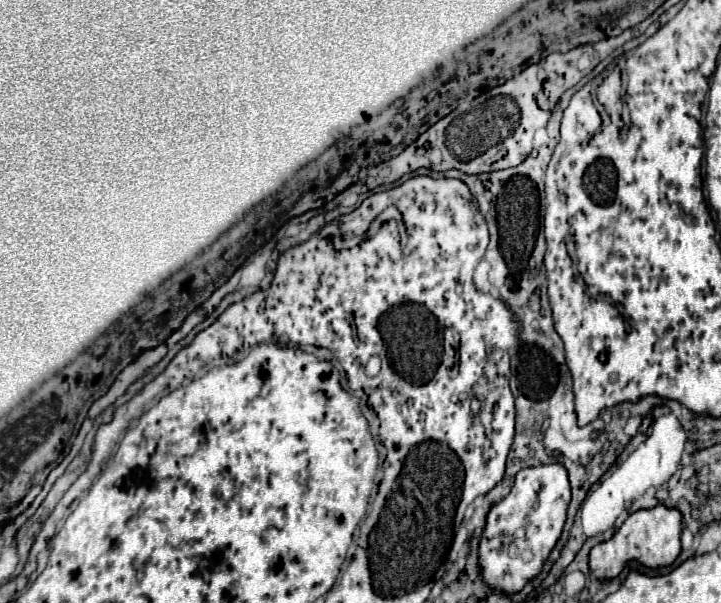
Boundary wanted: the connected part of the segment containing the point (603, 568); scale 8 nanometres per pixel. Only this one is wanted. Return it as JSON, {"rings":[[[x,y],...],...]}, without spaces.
{"rings":[[[657,504],[649,510],[637,510],[623,522],[623,526],[609,540],[593,546],[589,556],[589,568],[597,578],[615,578],[629,560],[639,560],[649,568],[669,566],[681,552],[681,530],[683,514],[677,508]]]}

